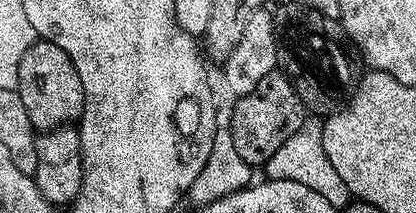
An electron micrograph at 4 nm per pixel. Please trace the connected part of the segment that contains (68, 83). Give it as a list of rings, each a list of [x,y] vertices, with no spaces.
[[[44,40],[34,42],[27,56],[23,56],[16,92],[23,100],[23,108],[27,108],[27,116],[37,132],[53,132],[68,127],[65,125],[76,123],[85,110],[85,89],[79,80],[79,72],[75,72],[75,64],[63,48]]]

